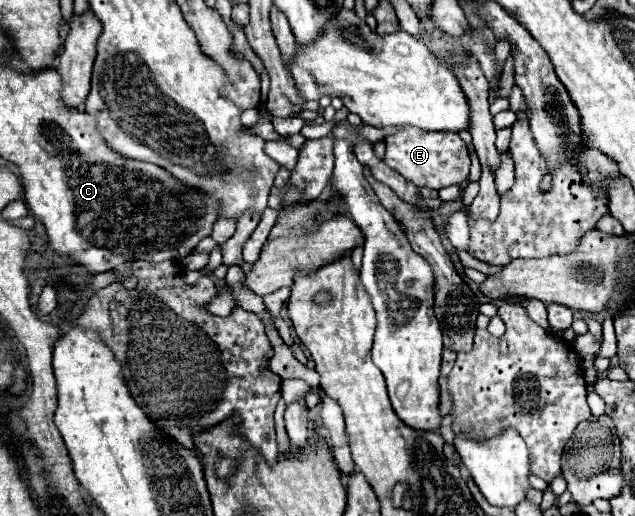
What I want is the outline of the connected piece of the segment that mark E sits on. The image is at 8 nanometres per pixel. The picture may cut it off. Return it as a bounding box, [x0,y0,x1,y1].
[384,128,470,190]

